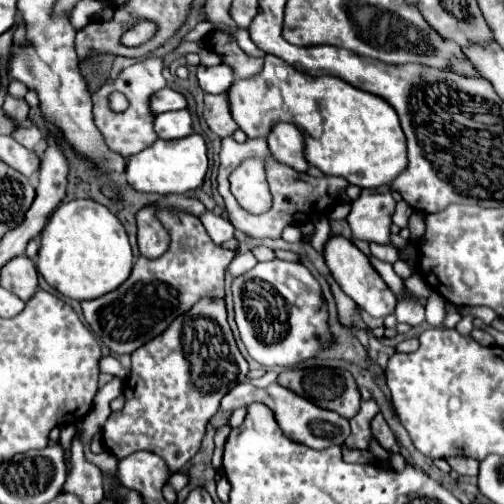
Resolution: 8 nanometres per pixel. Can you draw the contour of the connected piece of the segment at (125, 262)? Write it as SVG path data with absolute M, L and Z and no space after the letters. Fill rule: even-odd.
M74 199L62 203L46 223L38 249L38 273L64 297L86 301L120 287L134 265L134 255L120 221L98 201Z

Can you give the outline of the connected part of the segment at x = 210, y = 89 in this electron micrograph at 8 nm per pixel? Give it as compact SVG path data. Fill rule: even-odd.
M198 65L196 77L204 93L224 93L234 81L234 73L226 65L216 65L216 67Z

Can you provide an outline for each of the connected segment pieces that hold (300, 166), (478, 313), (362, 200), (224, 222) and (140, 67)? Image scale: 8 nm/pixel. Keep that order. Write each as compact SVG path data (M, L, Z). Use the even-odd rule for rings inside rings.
M276 123L266 137L268 147L276 161L294 167L296 171L308 171L308 161L304 159L304 137L300 129L292 123Z
M464 307L464 309L458 309L458 311L460 311L462 317L464 317L464 315L474 315L474 317L482 319L482 321L488 323L488 325L490 325L490 321L496 317L496 313L494 313L492 309L488 309L488 307Z
M390 187L362 189L360 197L352 201L352 205L354 209L346 217L352 235L368 243L392 245L390 225L392 225L392 215L396 211L396 201L392 197Z
M208 211L208 213L204 213L204 215L200 217L200 221L204 223L208 235L212 237L212 241L214 241L216 245L222 245L222 243L226 243L226 241L230 241L230 239L234 237L234 227L232 227L232 223L230 223L228 219L220 217L220 215L214 215L214 213Z
M148 57L144 61L138 61L136 65L130 65L128 69L124 69L120 73L120 77L112 83L104 83L94 95L92 95L92 101L94 101L94 123L98 127L98 131L104 135L104 141L108 143L108 149L110 151L116 151L124 157L130 157L138 151L142 151L144 147L152 145L158 135L154 133L152 129L152 121L154 121L154 113L150 111L148 107L148 99L152 93L160 91L166 87L166 79L162 75L162 59L160 57ZM114 91L120 91L126 95L128 99L128 109L126 111L112 111L110 109L110 93Z

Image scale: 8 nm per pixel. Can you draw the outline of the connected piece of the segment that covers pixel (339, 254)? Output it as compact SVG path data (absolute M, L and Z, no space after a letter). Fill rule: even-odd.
M330 237L324 247L324 259L326 259L326 265L332 273L332 277L336 279L336 283L360 309L364 309L372 317L386 317L386 315L394 313L394 293L388 289L384 279L372 267L370 257L364 255L352 241L348 241L344 237Z

